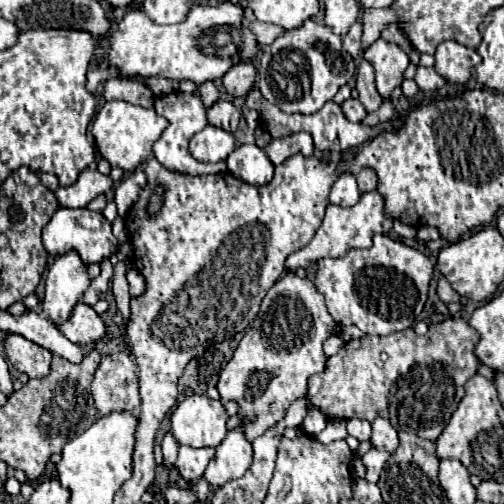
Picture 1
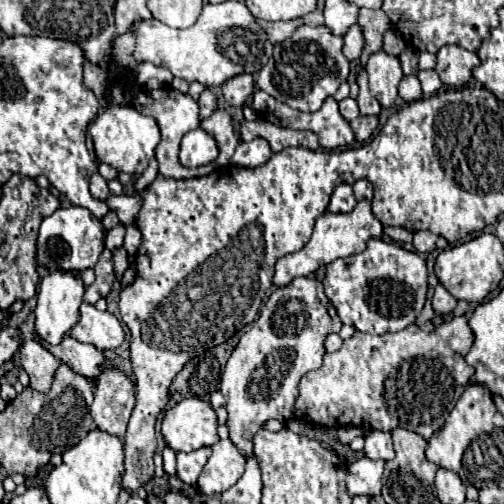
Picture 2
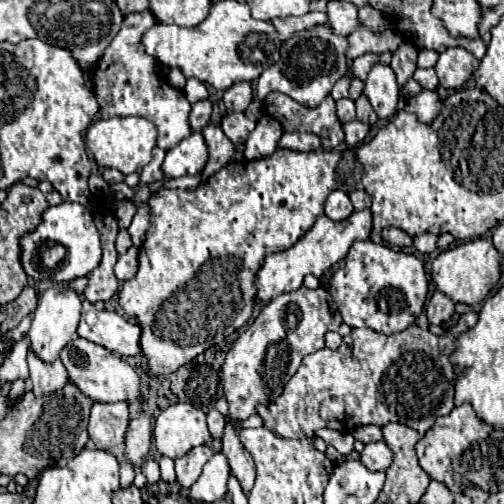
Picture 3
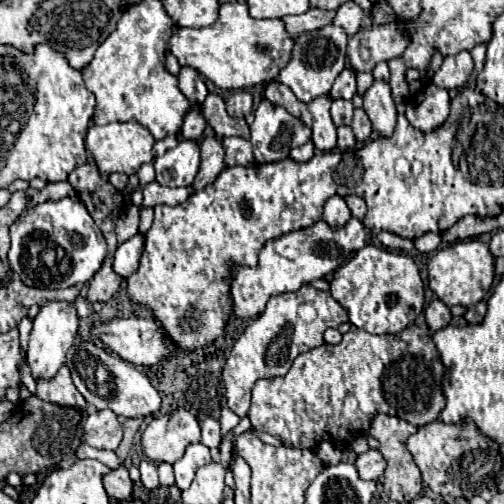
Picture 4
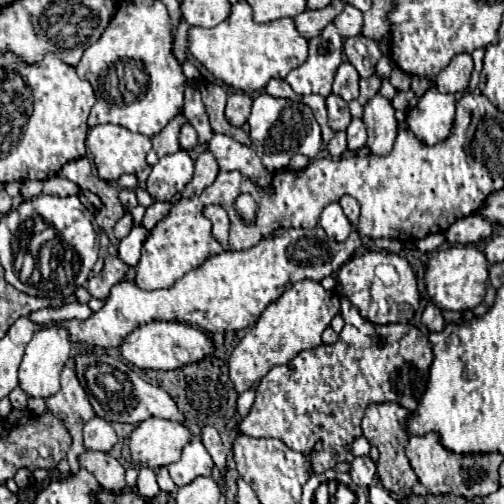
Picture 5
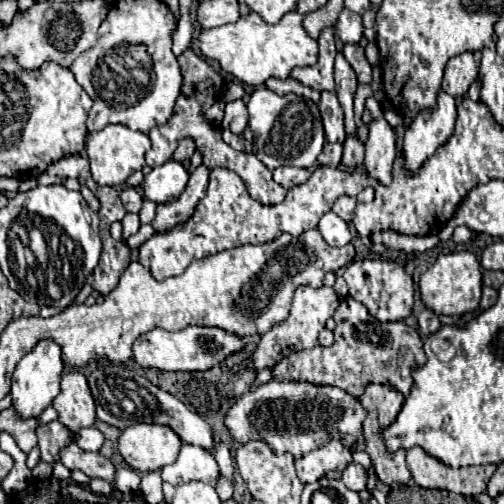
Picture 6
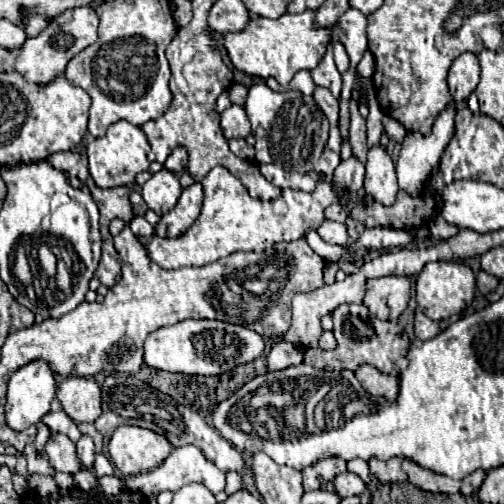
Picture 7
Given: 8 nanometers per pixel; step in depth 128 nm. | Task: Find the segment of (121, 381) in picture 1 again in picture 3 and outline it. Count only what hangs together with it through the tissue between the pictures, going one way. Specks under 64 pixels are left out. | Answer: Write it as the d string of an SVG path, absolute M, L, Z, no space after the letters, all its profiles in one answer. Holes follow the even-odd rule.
M94 404L88 422L90 442L100 450L120 446L124 442L128 422L128 404Z

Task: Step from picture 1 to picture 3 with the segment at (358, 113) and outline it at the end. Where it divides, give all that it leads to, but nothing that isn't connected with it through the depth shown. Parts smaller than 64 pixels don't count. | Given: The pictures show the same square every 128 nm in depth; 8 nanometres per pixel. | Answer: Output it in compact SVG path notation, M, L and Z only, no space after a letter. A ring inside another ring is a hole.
M342 98L336 102L336 116L342 124L352 122L356 118L356 110L354 110L354 102L350 98Z

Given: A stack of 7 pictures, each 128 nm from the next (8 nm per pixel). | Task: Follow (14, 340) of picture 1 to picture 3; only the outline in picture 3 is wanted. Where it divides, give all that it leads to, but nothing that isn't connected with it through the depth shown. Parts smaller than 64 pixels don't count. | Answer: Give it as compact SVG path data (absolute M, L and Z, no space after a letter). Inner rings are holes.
M32 350L28 352L28 366L30 366L30 378L34 384L34 394L36 396L46 396L52 394L60 388L64 388L68 380L68 372L60 360L56 364L44 364Z

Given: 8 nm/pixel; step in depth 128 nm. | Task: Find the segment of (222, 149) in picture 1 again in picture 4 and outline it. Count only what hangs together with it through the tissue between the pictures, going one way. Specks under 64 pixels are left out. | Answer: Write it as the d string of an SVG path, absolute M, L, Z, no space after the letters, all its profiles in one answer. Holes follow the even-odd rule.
M180 140L176 148L154 160L156 182L162 186L190 186L200 168L200 148L194 140Z

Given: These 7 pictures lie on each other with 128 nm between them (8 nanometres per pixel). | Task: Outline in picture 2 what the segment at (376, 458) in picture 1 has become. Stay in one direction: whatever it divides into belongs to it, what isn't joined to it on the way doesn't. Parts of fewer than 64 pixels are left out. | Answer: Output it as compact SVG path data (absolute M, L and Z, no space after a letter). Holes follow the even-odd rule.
M360 458L346 466L346 492L348 496L370 496L376 498L382 488L382 460Z

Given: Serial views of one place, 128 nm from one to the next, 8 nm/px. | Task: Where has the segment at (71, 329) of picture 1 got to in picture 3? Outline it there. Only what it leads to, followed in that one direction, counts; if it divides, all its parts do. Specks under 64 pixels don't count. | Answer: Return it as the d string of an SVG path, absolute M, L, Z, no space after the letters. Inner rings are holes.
M88 300L82 302L82 320L78 326L80 338L128 358L142 352L140 334L142 330L136 322L124 320L120 314L110 310L96 310Z

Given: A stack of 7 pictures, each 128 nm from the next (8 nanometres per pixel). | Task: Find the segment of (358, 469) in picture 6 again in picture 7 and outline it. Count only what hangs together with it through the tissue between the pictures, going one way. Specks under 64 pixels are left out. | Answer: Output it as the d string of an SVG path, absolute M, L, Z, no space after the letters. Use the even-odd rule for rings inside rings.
M344 472L340 476L334 478L334 490L346 498L346 496L356 496L356 494L362 494L366 488L366 484L352 472Z

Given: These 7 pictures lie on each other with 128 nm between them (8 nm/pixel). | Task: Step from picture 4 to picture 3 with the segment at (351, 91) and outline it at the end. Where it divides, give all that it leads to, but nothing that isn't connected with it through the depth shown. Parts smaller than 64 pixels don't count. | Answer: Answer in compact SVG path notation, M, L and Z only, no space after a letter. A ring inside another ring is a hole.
M348 76L340 78L340 80L334 84L334 88L332 88L332 98L334 98L334 100L346 98L346 96L348 96L348 88L350 88L350 78L348 78Z

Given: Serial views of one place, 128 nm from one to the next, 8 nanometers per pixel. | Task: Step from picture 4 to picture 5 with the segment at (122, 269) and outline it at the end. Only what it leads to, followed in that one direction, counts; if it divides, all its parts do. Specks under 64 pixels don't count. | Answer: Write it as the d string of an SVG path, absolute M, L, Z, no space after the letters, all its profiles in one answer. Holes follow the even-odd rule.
M136 226L132 228L132 232L120 240L120 258L128 264L128 266L136 266L140 260L140 250L142 244L146 240L150 232L144 226Z

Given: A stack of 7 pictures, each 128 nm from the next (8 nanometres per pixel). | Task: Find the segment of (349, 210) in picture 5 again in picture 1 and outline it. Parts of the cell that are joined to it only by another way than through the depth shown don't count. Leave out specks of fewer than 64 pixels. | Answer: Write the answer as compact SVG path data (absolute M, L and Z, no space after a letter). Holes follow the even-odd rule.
M362 168L360 174L358 174L358 188L360 192L370 192L370 190L376 190L376 184L378 184L378 176L372 168Z

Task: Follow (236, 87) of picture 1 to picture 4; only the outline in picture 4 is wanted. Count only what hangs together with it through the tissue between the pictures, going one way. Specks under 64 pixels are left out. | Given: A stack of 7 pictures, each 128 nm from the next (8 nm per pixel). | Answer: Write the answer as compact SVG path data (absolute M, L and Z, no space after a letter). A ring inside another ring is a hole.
M236 90L226 100L226 110L232 118L246 118L252 112L252 94L246 90Z

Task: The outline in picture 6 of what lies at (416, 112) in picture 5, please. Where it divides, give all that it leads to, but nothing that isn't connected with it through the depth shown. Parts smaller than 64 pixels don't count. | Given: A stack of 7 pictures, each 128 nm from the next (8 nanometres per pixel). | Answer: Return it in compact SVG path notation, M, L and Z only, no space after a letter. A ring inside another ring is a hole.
M450 94L438 96L434 110L420 112L406 128L402 144L402 160L408 176L414 172L452 136L456 122L456 102Z

